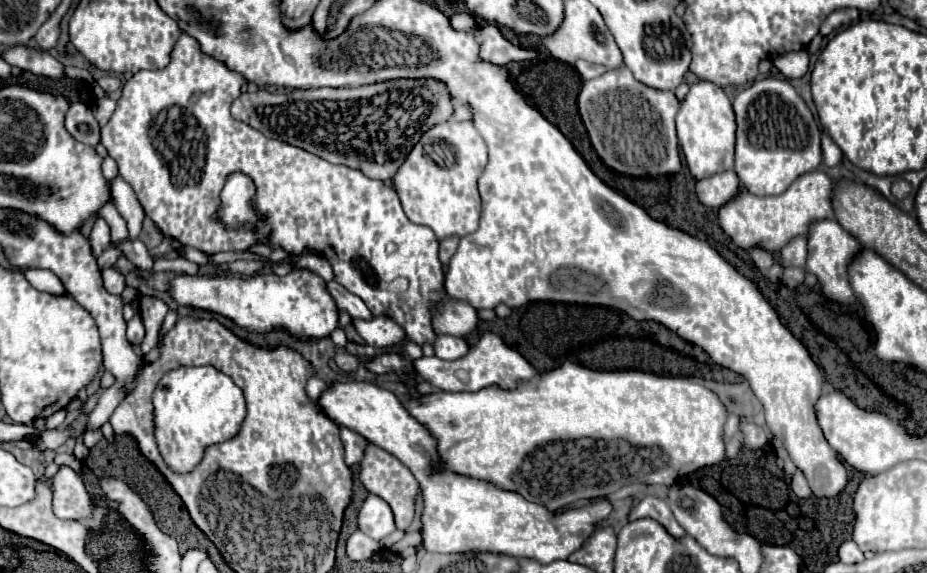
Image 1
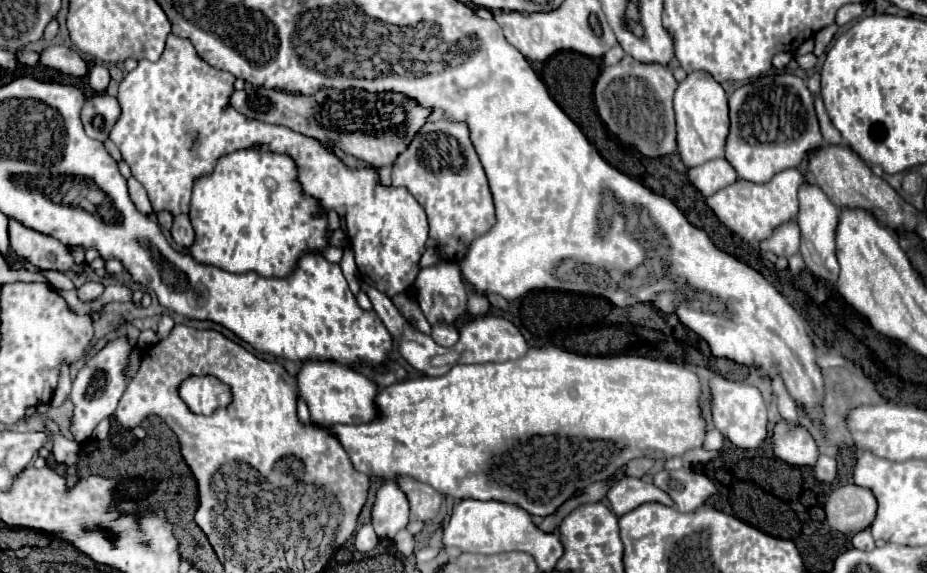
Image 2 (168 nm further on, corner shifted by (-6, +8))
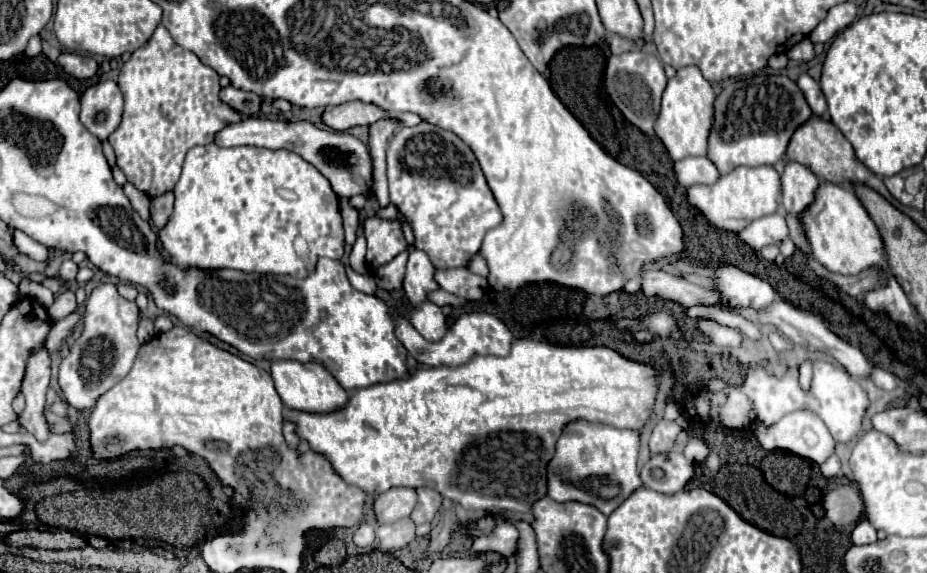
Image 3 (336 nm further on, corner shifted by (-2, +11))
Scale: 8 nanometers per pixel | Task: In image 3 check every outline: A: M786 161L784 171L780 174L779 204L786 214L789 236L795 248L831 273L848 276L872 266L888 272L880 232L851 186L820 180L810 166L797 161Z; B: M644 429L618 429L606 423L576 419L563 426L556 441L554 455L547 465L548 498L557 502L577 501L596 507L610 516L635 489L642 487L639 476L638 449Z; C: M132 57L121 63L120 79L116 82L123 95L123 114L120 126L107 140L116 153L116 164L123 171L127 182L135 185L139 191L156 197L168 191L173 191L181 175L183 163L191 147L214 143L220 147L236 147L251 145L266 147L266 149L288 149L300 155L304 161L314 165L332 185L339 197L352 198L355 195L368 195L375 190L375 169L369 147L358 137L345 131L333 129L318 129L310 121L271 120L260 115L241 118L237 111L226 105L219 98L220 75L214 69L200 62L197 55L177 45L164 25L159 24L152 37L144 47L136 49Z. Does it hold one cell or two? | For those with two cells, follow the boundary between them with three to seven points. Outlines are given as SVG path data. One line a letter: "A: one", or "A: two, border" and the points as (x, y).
A: two, border (821, 180), (814, 191), (811, 201), (797, 215), (801, 231), (807, 240), (808, 254)
B: one
C: two, border (241, 119), (224, 126), (213, 137), (213, 142)

